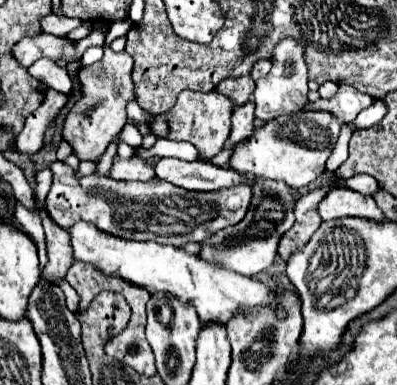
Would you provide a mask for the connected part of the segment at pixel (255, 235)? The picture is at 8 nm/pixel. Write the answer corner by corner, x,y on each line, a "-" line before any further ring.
256,178
252,186
252,202
242,222
236,226
228,226
214,236
206,238
202,244
202,252
198,254
206,262
220,264
232,272
242,276
254,276
272,266
276,258
276,246
284,232
288,232
294,224
294,204
296,198
290,192
290,186
282,184
282,180
266,180

